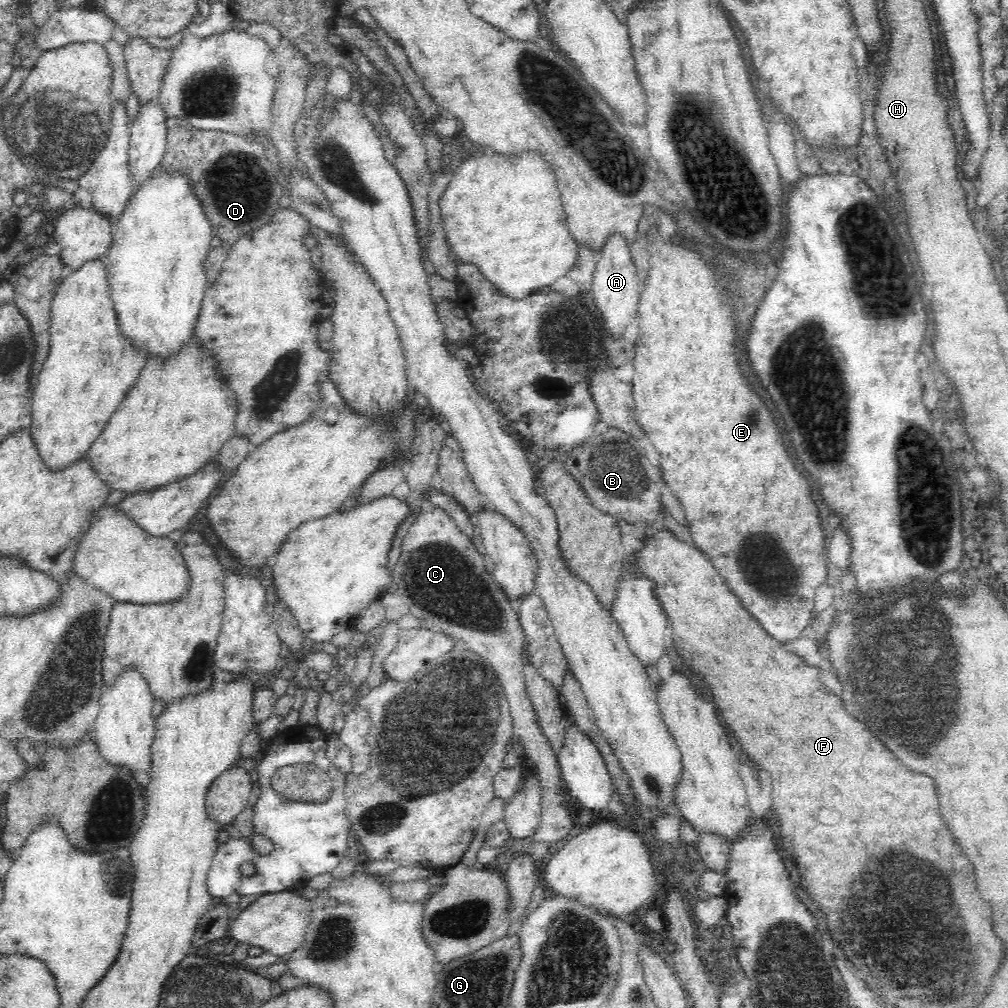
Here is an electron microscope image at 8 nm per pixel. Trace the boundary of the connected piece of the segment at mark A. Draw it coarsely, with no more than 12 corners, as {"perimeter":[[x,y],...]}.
{"perimeter":[[618,232],[598,252],[592,292],[612,338],[636,318],[638,272]]}

